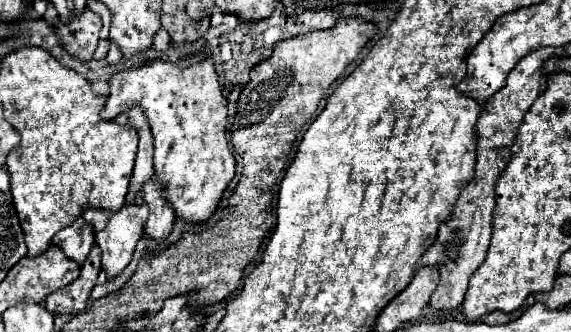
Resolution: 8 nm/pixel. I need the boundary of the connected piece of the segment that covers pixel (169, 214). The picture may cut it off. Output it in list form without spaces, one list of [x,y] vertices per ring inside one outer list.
[[[152,178],[150,182],[144,184],[144,190],[140,192],[140,196],[142,196],[142,202],[146,202],[150,208],[150,216],[144,228],[146,238],[152,238],[156,242],[166,240],[168,234],[172,232],[176,216],[174,216],[172,206],[162,198],[160,184]]]

